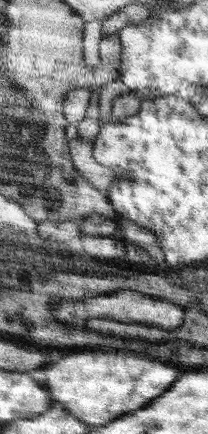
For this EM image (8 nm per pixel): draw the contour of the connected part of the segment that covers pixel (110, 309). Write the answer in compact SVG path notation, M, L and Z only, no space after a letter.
M122 291L106 297L94 297L94 299L84 299L80 303L60 303L58 307L52 307L52 315L60 322L76 321L76 319L114 319L122 323L144 323L144 325L154 325L160 329L176 329L184 321L184 311L178 305L166 303L166 301L156 301L148 299L140 293L134 291Z

